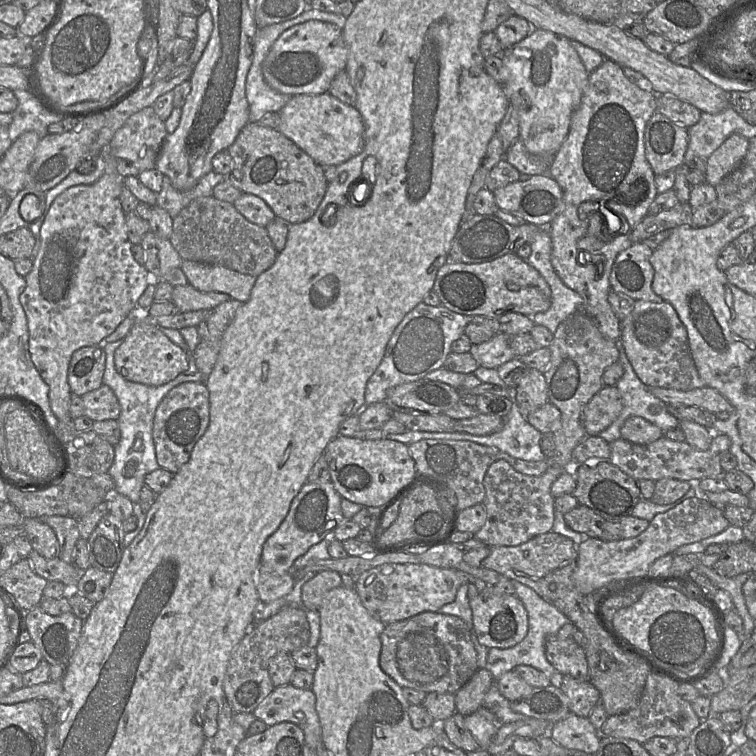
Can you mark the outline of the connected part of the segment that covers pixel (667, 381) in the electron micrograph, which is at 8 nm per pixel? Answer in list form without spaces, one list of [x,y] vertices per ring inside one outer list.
[[[636,300],[632,312],[621,320],[620,341],[635,373],[648,387],[691,390],[705,386],[690,353],[686,327],[669,302]]]

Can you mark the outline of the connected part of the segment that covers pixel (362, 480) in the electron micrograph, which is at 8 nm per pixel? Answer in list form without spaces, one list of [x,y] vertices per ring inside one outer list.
[[[338,435],[328,443],[323,456],[335,490],[342,498],[366,508],[382,509],[419,478],[408,445],[387,438],[363,440]]]

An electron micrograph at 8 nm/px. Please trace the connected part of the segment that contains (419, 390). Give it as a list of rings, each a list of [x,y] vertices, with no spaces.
[[[422,378],[390,389],[387,398],[398,407],[438,414],[456,405],[460,394],[447,383]]]

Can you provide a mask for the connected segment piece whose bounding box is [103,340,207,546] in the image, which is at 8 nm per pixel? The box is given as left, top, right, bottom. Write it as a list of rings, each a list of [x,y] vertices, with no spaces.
[[[117,340],[104,346],[106,360],[103,384],[113,390],[121,407],[121,412],[117,419],[120,427],[120,441],[114,447],[114,461],[108,473],[115,484],[114,492],[126,496],[133,502],[133,515],[137,519],[137,527],[134,531],[128,532],[124,536],[124,546],[128,546],[138,535],[145,523],[145,514],[142,512],[139,504],[141,501],[141,489],[146,485],[144,481],[145,476],[160,467],[156,459],[155,445],[152,437],[156,408],[167,393],[175,386],[184,382],[205,382],[207,377],[204,377],[198,370],[195,359],[192,354],[190,354],[188,357],[187,370],[164,385],[148,386],[128,381],[124,379],[115,368],[114,353],[120,345],[121,340]]]

